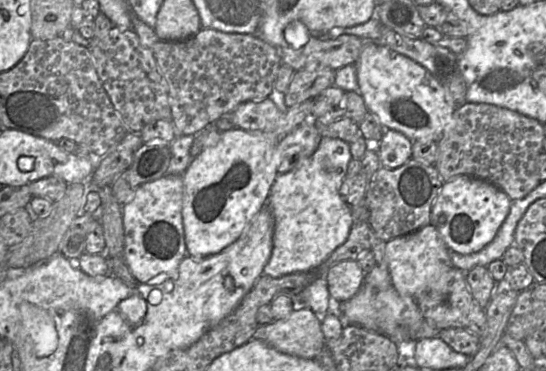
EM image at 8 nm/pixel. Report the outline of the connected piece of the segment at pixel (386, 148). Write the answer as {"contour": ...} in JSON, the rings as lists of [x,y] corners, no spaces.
{"contour":[[[389,129],[381,138],[378,156],[381,166],[398,168],[412,158],[412,140],[399,131]]]}

